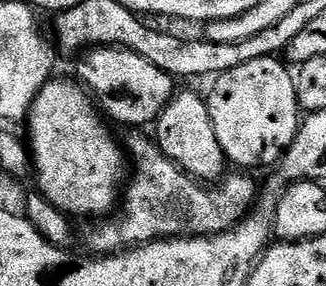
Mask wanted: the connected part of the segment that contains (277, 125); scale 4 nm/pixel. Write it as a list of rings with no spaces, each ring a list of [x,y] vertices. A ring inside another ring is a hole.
[[[277,56],[252,59],[252,63],[232,67],[232,71],[213,78],[211,85],[206,106],[227,162],[242,171],[254,171],[250,169],[261,165],[277,166],[300,128],[296,77],[287,62]]]

